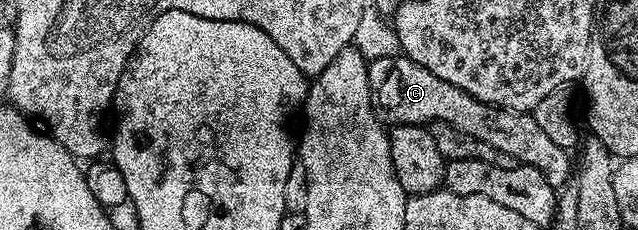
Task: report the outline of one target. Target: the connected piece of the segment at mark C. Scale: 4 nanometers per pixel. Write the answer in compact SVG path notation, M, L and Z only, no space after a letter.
M402 53L371 60L367 75L375 116L384 127L427 126L432 122L444 122L457 128L457 132L465 132L465 136L473 136L513 156L513 160L517 160L521 166L537 168L537 172L541 172L551 186L563 188L568 185L567 177L573 174L572 155L565 148L557 148L557 144L553 144L553 140L549 140L549 136L537 128L534 113L485 104L469 96L469 92L457 88L457 84L449 84L449 80L433 76L429 68L421 68L421 64Z

